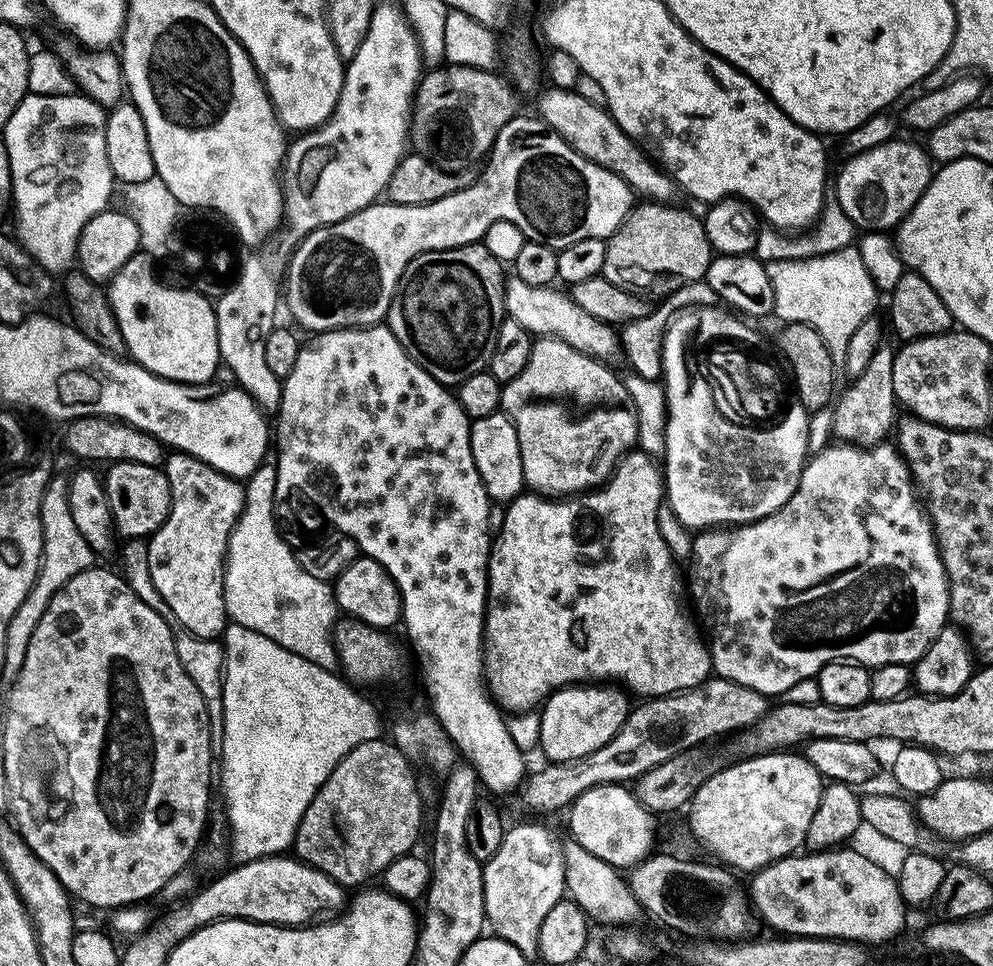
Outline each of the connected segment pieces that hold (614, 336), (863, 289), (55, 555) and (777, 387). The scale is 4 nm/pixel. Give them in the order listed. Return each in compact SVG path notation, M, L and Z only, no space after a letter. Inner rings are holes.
M512 274L507 277L504 285L504 310L507 319L518 322L526 331L536 338L555 338L564 340L570 346L587 352L597 358L608 358L618 348L618 332L613 325L598 322L598 318L590 318L586 310L575 304L569 295L556 291L553 287L539 288L529 286Z
M849 246L834 253L826 253L825 256L806 257L804 260L772 260L766 264L766 267L768 277L770 278L770 286L774 286L775 315L777 317L780 315L784 322L806 323L813 327L824 339L825 346L829 348L834 364L836 366L843 365L844 355L846 354L846 342L850 342L850 334L854 334L854 330L858 330L858 326L862 326L862 322L869 319L875 313L872 311L875 310L876 299L878 299L876 284L872 280L872 275L866 270L866 262L862 262L862 254L860 253L859 247Z
M56 474L49 479L48 489L44 492L44 497L40 503L40 525L42 526L42 538L44 539L44 555L40 557L40 573L36 575L36 580L32 583L32 588L21 599L18 610L12 612L12 617L8 619L6 626L6 634L2 638L4 644L4 676L5 681L11 682L15 680L16 675L20 673L22 662L26 658L26 646L30 642L30 638L34 634L34 626L38 626L38 618L42 618L42 614L46 614L46 606L50 606L50 598L54 598L54 594L58 594L58 590L62 590L62 586L66 586L66 582L70 582L70 578L74 578L74 574L82 574L86 569L93 567L94 549L86 542L86 538L82 538L77 524L74 523L74 514L70 510L70 502L68 501L68 482L69 477L64 474Z
M697 306L683 308L676 313L664 330L660 348L660 367L664 389L664 450L662 453L662 475L666 485L666 504L672 513L690 530L712 530L717 526L739 526L760 520L777 512L796 492L800 475L806 463L808 452L808 419L810 413L796 396L793 374L786 367L784 356L775 354L768 360L768 348L756 332L751 332L744 324L732 324L733 313L720 306ZM736 416L768 416L769 428L759 428L756 424L743 424Z

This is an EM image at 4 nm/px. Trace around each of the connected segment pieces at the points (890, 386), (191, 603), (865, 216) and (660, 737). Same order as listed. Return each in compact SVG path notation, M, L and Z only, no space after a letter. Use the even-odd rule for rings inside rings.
M888 342L881 343L880 348L874 350L874 358L852 381L852 386L845 392L840 401L835 401L836 409L832 412L832 428L836 431L835 439L840 442L855 443L862 446L871 446L877 442L883 441L884 436L893 431L894 425L898 420L898 405L896 395L894 394L894 348L888 345Z
M173 451L167 457L166 475L172 505L168 511L166 522L153 532L148 543L150 578L162 596L162 602L174 610L174 618L190 634L203 640L215 640L223 637L225 628L230 621L226 602L224 601L224 562L228 555L228 540L232 531L240 522L240 515L244 509L245 485L239 479L226 476L214 470L206 462L194 458L185 452Z
M893 138L891 140L887 140L882 146L874 146L874 150L866 150L865 152L855 153L851 158L852 160L848 160L844 165L840 168L840 173L835 173L834 176L834 184L836 180L836 191L834 191L834 197L837 202L841 204L842 210L846 212L846 214L852 219L855 227L860 230L892 230L899 225L900 221L904 219L905 216L908 215L908 211L912 209L916 205L917 202L920 201L920 196L925 190L928 188L928 184L932 181L932 177L934 175L934 164L930 159L927 151L923 147L920 148L916 144L911 144L908 140L900 140L901 138Z
M709 678L697 688L673 692L670 696L653 696L629 711L626 722L606 746L598 746L598 750L582 758L545 763L545 768L538 769L533 776L531 773L518 788L520 800L526 811L537 812L540 816L563 813L583 792L594 786L639 781L654 766L691 753L691 748L715 736L740 732L751 724L752 727L759 725L769 711L769 697L758 690L750 690L750 686L719 678Z

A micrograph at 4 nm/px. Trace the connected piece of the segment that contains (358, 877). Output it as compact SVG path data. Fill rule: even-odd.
M384 738L350 750L310 802L296 831L295 855L341 886L367 885L371 876L379 877L395 860L409 855L420 836L424 808L406 757Z

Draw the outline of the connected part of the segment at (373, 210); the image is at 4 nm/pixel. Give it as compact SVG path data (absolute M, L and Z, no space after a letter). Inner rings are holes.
M515 123L502 126L502 130L496 136L496 142L490 149L490 155L487 157L488 165L484 168L484 173L477 178L476 181L469 183L463 188L459 188L454 194L450 194L446 198L438 198L434 202L426 204L393 204L391 202L377 202L368 205L360 211L356 211L354 215L340 220L338 224L328 224L321 228L316 228L315 231L309 232L304 239L295 247L289 265L286 269L286 308L288 304L288 312L301 324L304 328L309 328L309 333L319 334L321 332L333 332L339 328L370 328L379 325L381 321L387 317L388 307L392 305L392 299L396 293L396 285L400 282L400 276L406 270L406 266L414 258L418 258L424 252L437 252L438 250L446 250L447 248L460 248L463 244L474 244L483 241L486 230L490 230L490 226L494 226L494 222L505 220L506 222L514 222L514 226L518 226L518 230L522 230L525 241L534 243L542 243L545 246L555 250L570 246L570 242L582 242L582 238L598 238L604 240L607 237L613 236L620 223L627 218L629 212L634 207L634 193L625 180L619 180L616 175L610 170L599 168L594 162L590 162L582 154L578 154L572 147L563 140L562 137L555 134L547 134L548 136L520 136L516 140Z

